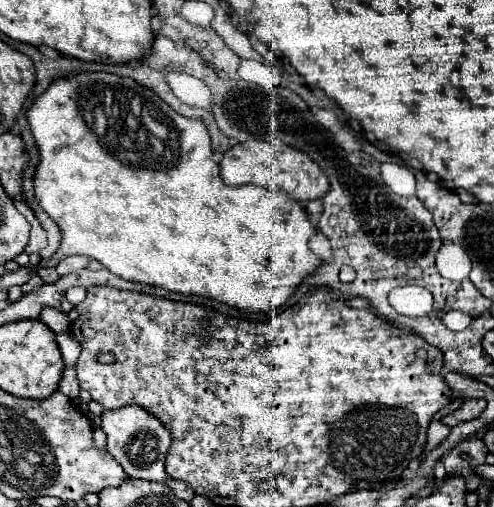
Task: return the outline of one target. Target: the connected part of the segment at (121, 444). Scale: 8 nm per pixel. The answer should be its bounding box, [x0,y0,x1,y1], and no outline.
[101,406,171,482]

